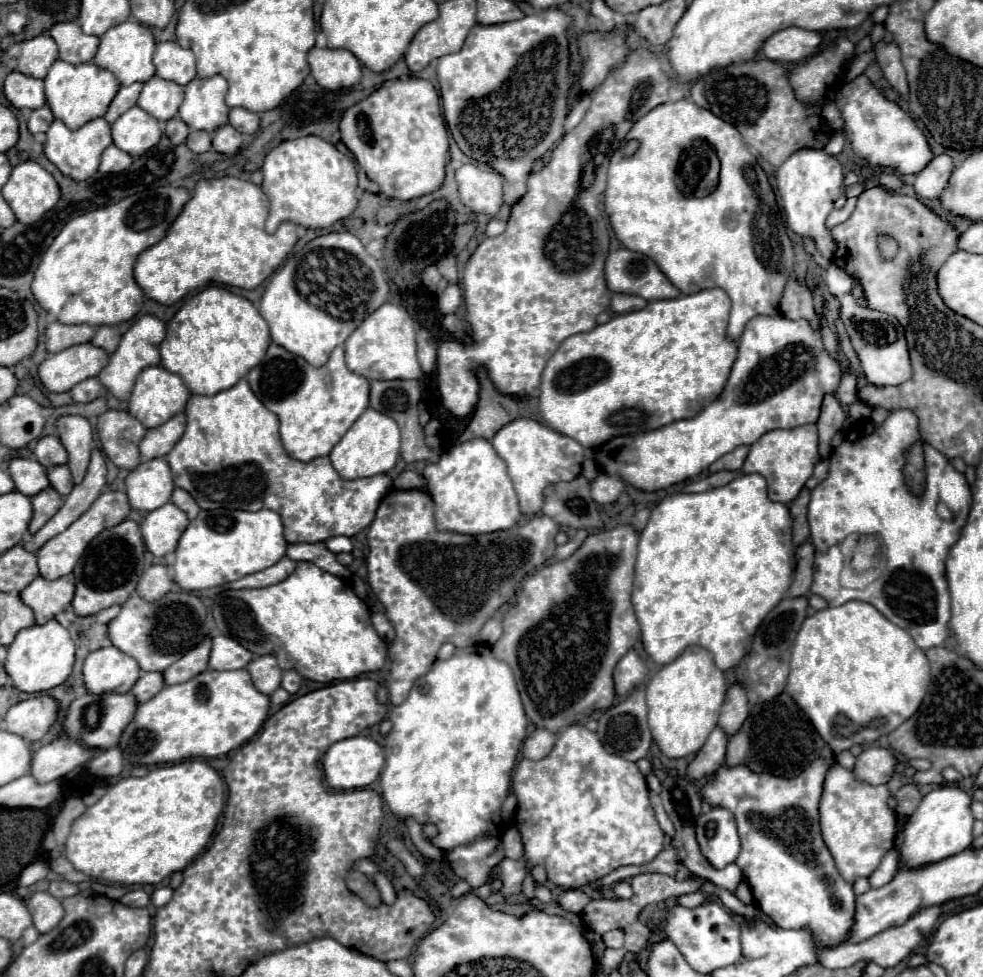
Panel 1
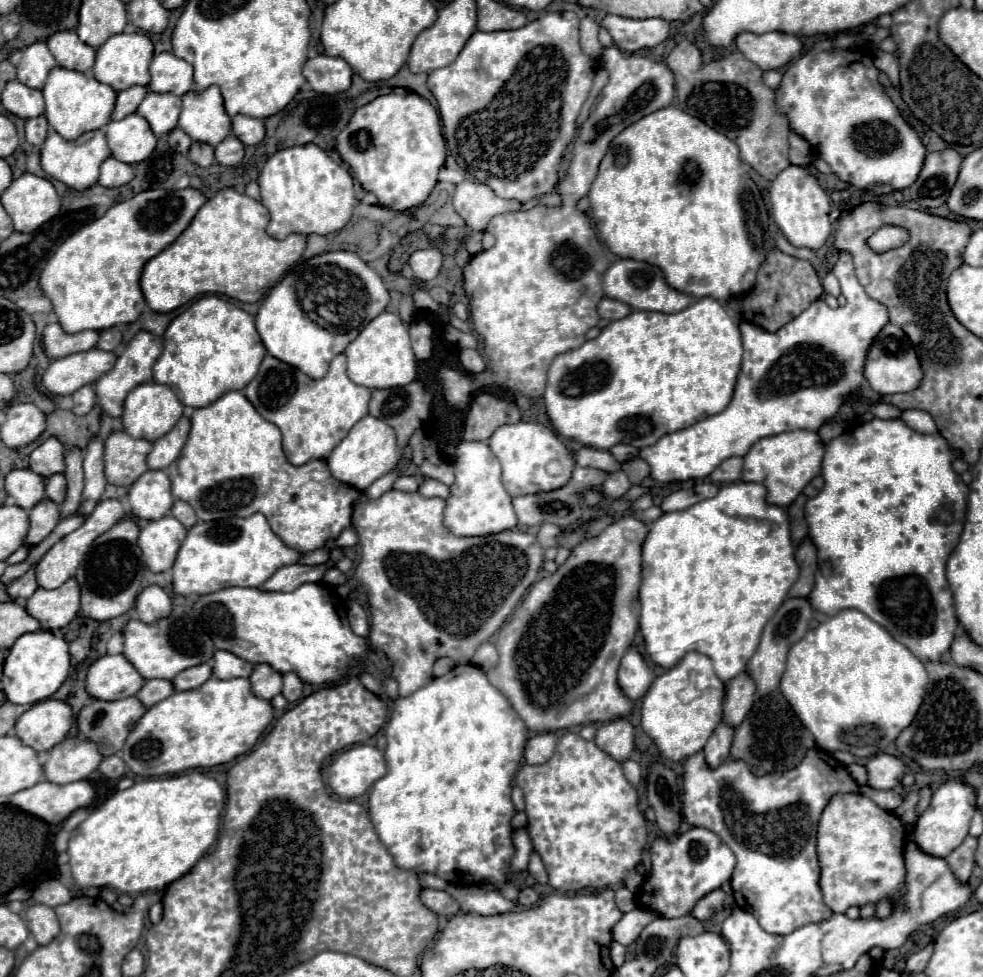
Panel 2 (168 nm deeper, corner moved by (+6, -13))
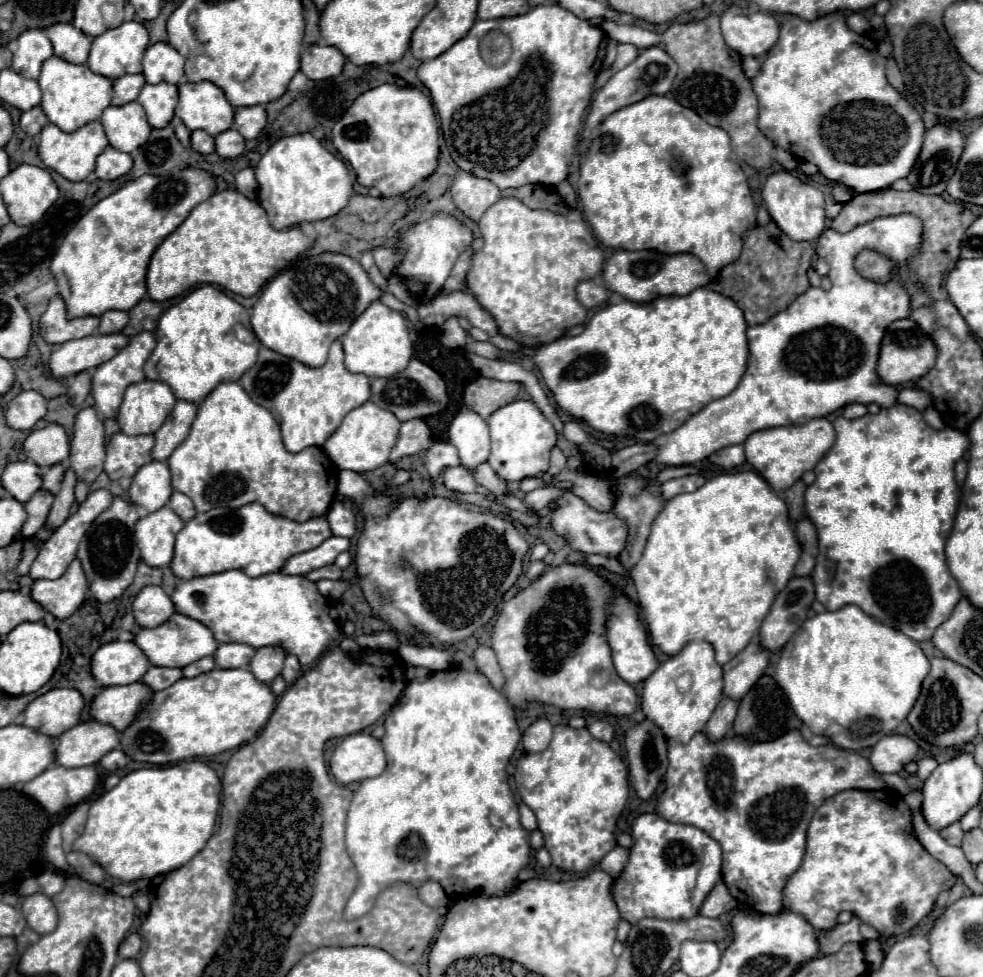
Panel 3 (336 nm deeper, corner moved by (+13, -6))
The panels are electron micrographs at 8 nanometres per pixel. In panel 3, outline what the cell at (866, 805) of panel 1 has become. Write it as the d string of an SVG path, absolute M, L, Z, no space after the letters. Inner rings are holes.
M848 789L826 799L814 813L808 825L806 855L798 871L788 877L784 895L784 907L804 917L816 929L830 929L836 925L836 917L842 911L856 913L862 923L872 925L884 939L898 937L914 929L924 917L928 917L936 899L944 889L956 885L958 877L940 865L918 841L912 829L912 811L904 797L894 789L862 791Z

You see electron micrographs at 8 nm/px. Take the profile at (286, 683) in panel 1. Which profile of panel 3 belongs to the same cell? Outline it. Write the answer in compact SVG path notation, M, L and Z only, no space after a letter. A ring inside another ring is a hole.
M288 655L284 661L284 669L282 669L282 677L288 685L292 685L296 681L296 677L300 675L300 663L294 655Z

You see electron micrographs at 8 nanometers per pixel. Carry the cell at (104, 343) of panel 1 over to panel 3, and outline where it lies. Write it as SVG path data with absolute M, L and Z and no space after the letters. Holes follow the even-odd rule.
M118 309L108 311L100 317L98 331L100 333L120 333L124 329L124 325L128 323L128 319L130 319L128 311L118 311Z

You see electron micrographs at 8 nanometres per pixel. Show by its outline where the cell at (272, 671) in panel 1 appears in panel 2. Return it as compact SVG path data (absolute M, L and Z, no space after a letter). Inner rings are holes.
M259 664L255 666L253 674L249 676L251 682L251 690L255 696L263 698L263 700L271 700L273 696L277 696L281 692L281 674L277 670L273 670L269 664Z

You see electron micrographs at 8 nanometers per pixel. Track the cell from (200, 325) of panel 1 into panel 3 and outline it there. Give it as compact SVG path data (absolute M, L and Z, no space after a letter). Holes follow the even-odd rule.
M202 285L188 293L180 303L166 309L156 327L156 341L156 349L144 365L146 379L164 381L178 399L192 403L200 403L216 385L224 381L238 381L256 363L260 349L260 339L252 331L248 311L214 285Z

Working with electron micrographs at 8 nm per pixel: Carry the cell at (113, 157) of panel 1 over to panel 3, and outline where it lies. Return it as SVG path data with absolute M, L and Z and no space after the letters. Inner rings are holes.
M112 147L104 149L104 153L96 161L96 175L104 181L114 181L126 175L130 169L132 169L132 157Z

